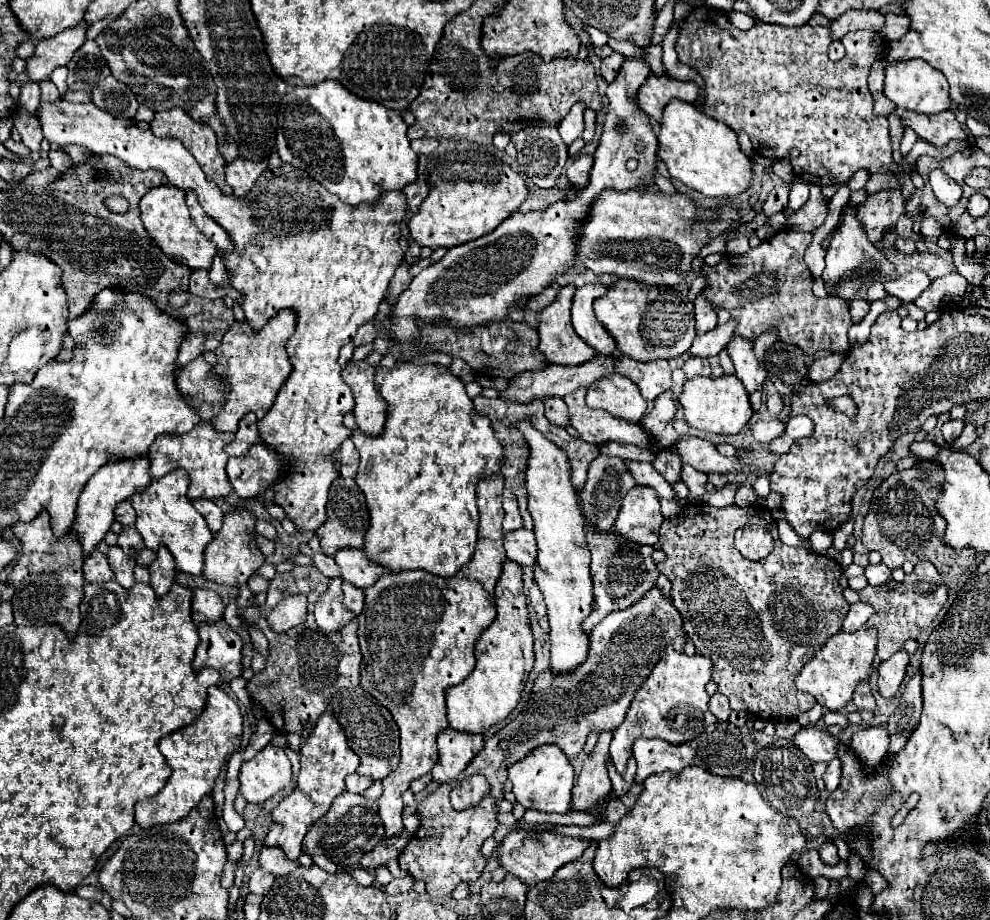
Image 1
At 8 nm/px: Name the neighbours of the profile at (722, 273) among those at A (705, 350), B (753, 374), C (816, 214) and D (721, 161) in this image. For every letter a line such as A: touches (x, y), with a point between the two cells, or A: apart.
A: touches (735, 325)
B: touches (743, 337)
C: touches (798, 230)
D: apart

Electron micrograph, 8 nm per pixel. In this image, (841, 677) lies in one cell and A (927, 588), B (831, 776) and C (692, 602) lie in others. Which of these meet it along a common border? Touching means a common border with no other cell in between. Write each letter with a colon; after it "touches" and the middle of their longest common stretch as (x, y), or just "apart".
A: touches (876, 637)
B: apart
C: touches (806, 664)

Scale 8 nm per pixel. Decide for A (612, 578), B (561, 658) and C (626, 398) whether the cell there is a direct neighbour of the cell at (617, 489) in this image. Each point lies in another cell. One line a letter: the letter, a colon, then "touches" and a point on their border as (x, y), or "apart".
A: touches (598, 527)
B: touches (581, 508)
C: apart

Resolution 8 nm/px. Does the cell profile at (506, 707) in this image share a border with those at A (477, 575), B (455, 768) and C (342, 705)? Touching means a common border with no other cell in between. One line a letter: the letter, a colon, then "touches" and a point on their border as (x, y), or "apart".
A: touches (474, 644)
B: touches (465, 731)
C: apart

